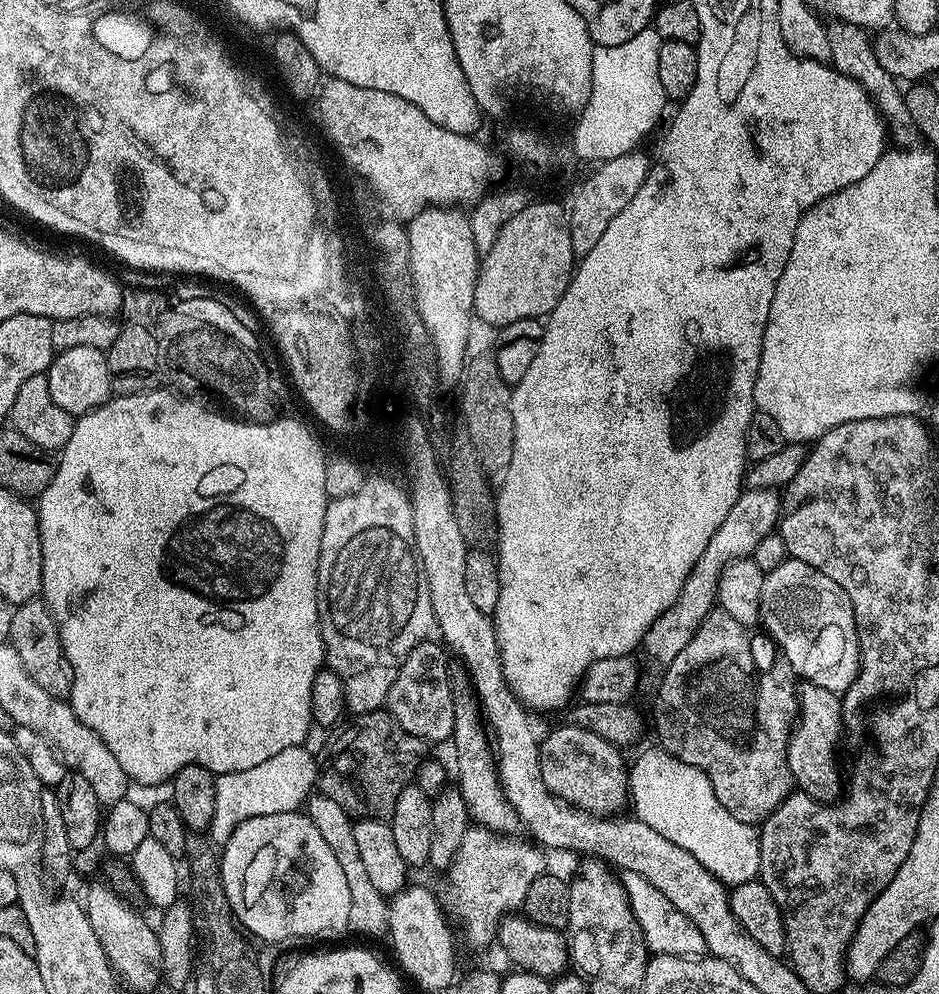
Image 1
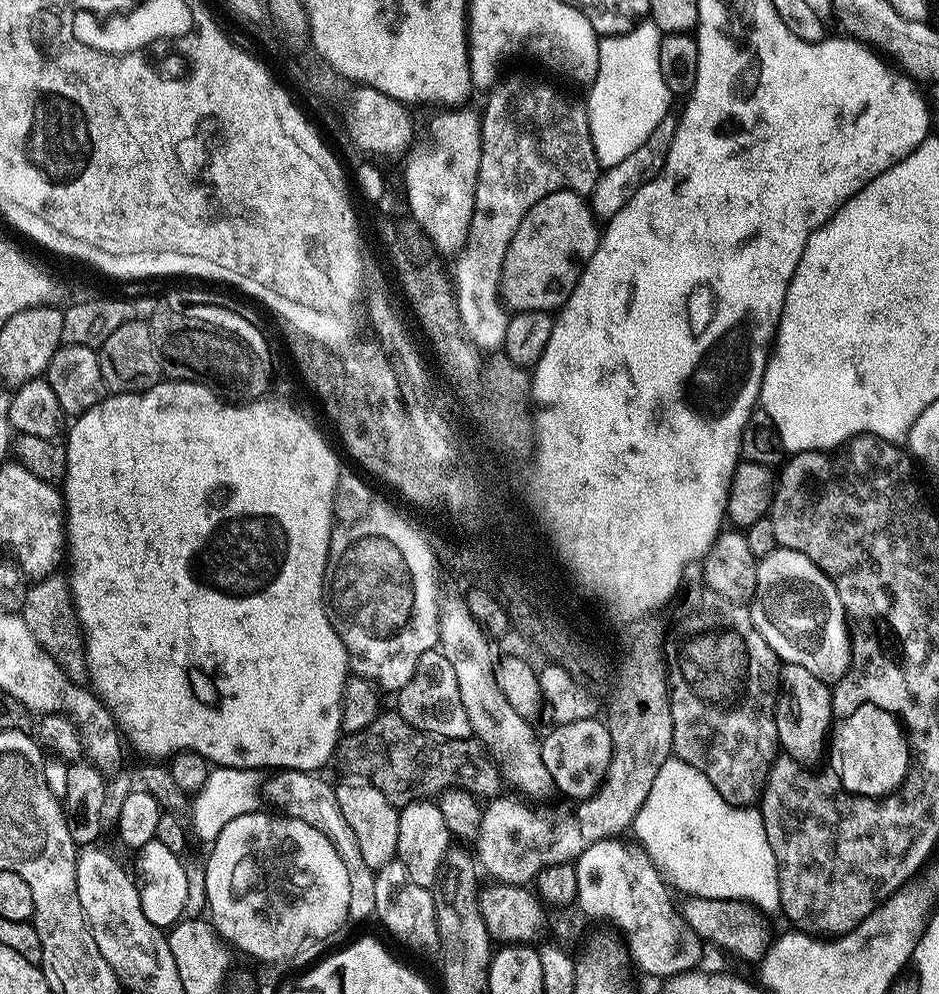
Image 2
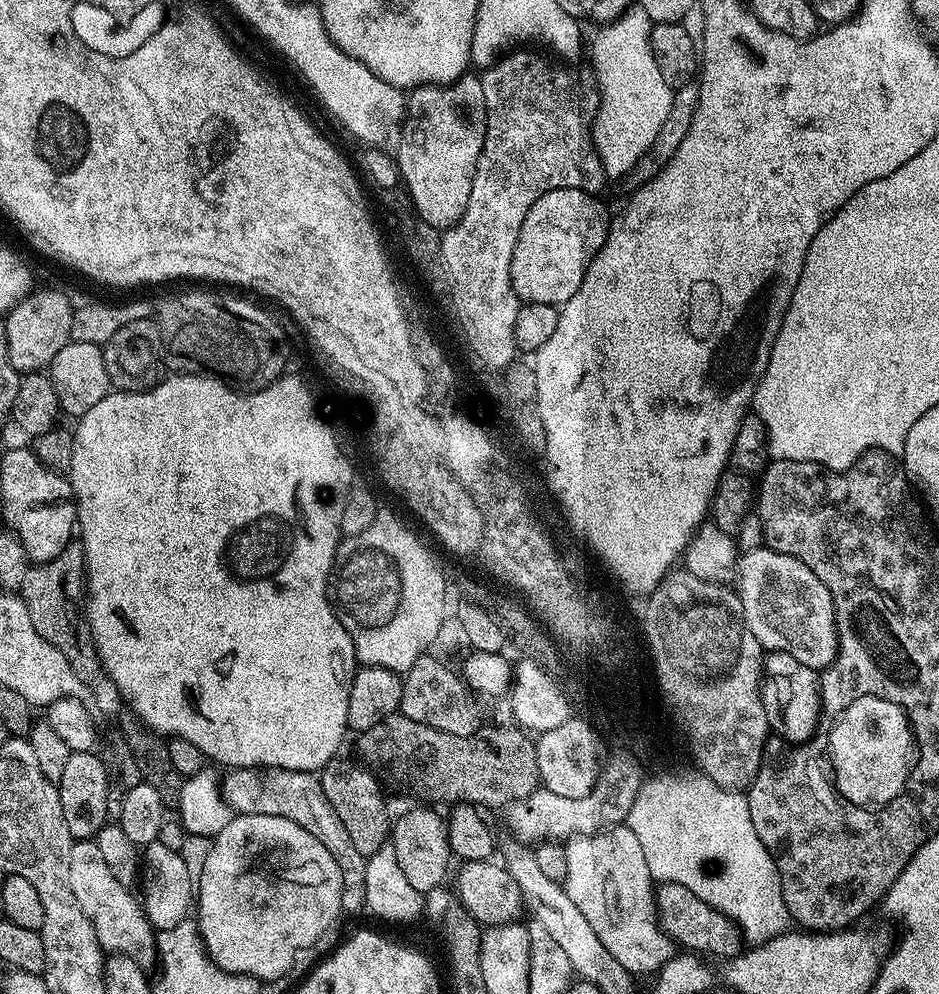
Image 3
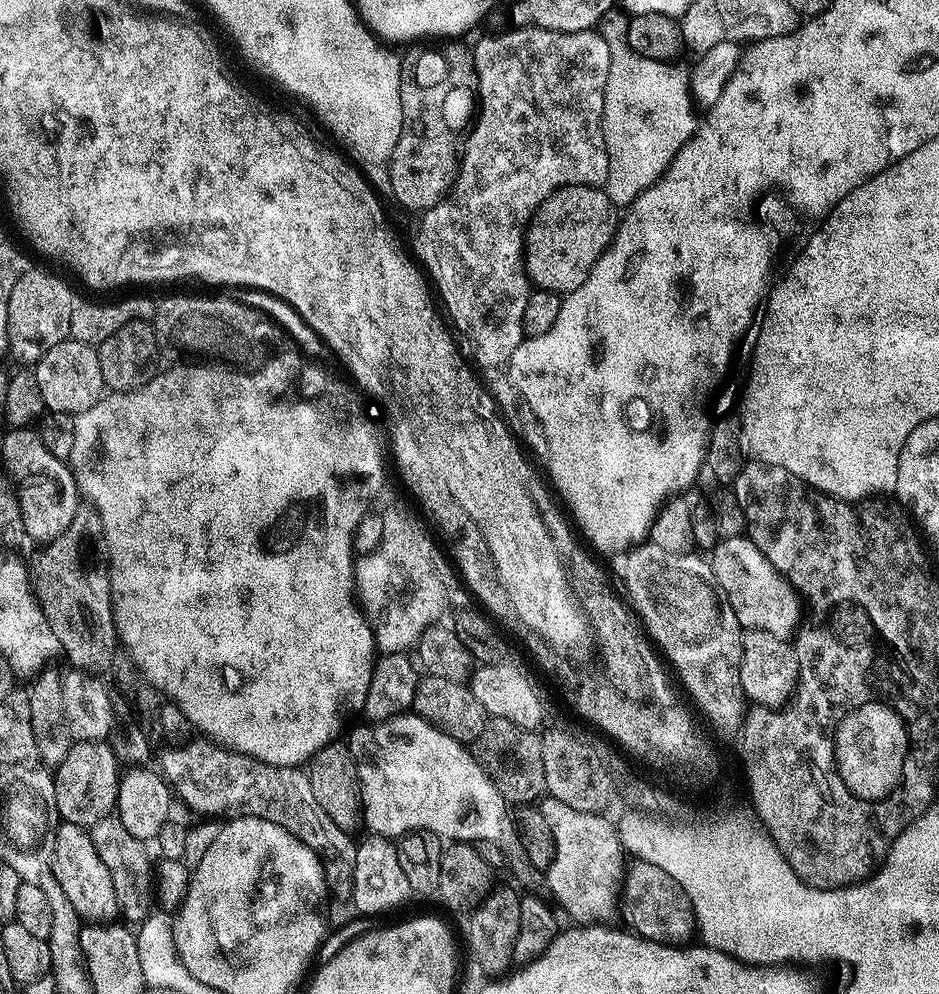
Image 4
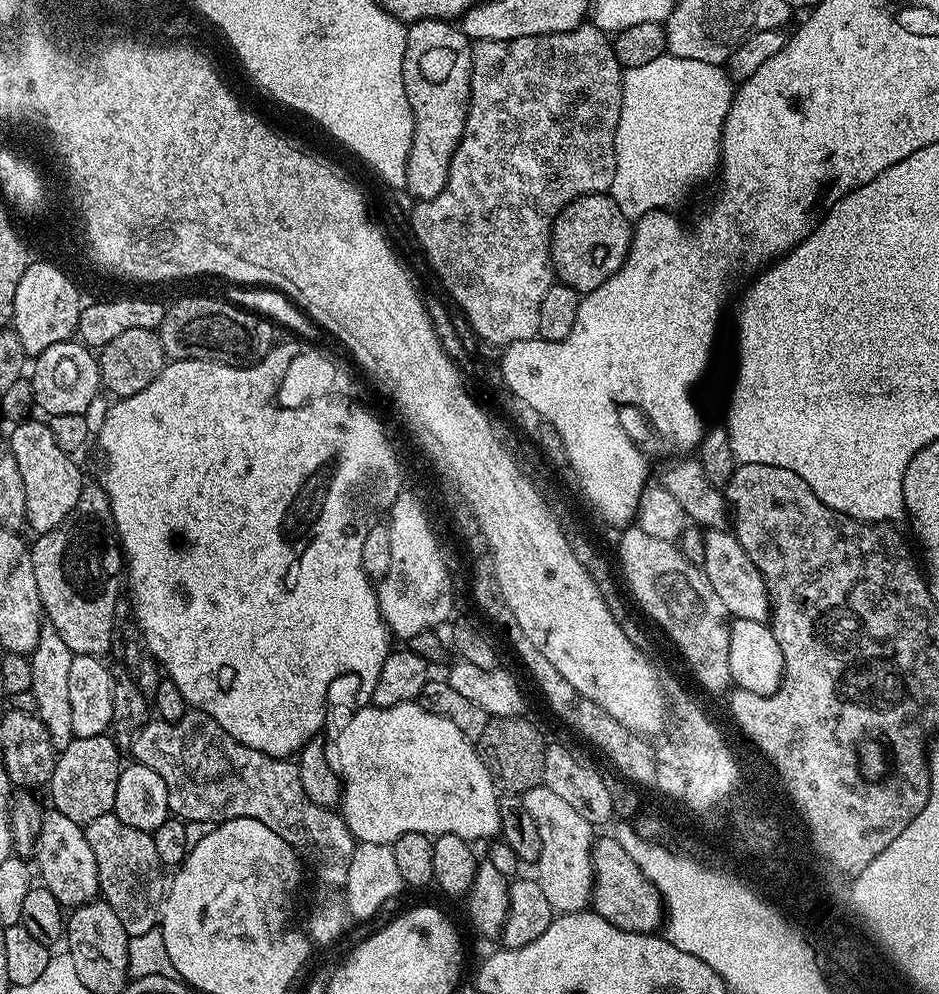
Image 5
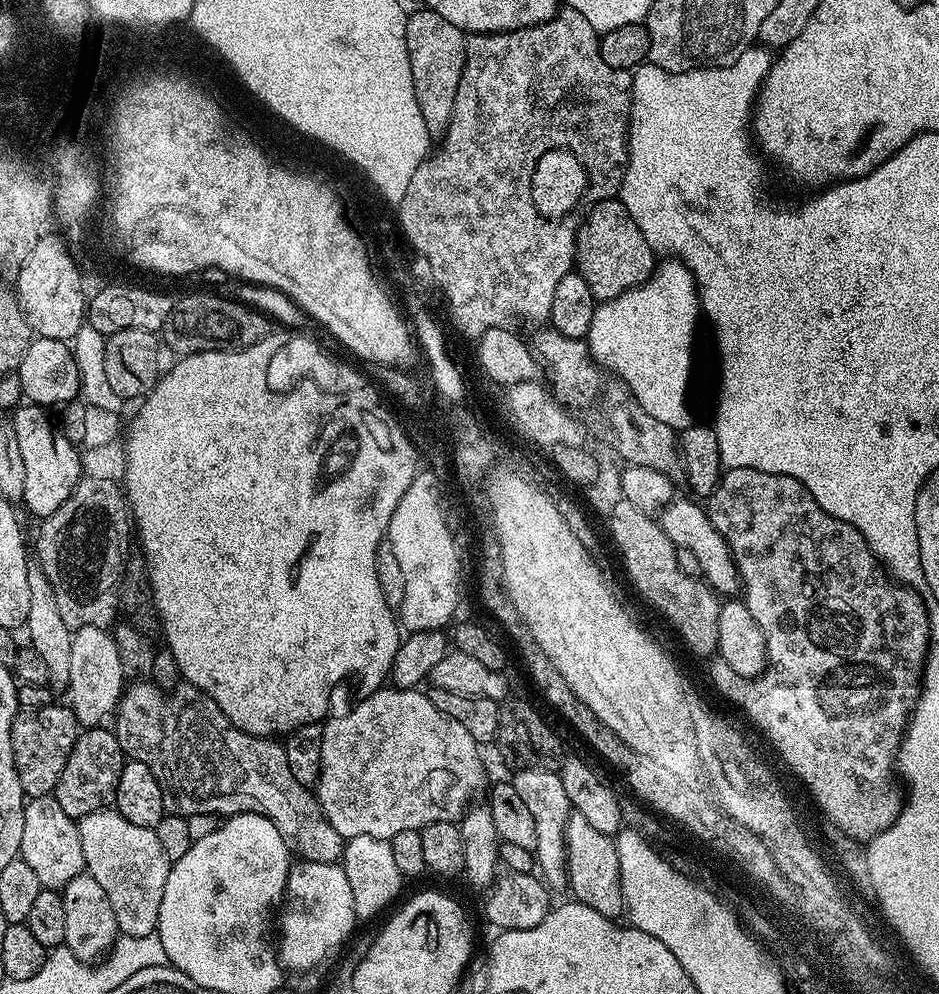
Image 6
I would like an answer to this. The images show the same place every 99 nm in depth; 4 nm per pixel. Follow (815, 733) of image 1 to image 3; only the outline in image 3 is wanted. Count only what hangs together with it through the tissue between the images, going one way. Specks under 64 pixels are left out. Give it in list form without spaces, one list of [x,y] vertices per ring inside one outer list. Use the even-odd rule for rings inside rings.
[[[772,652],[766,660],[766,675],[762,681],[764,705],[769,717],[774,721],[774,728],[788,740],[800,744],[816,732],[822,715],[820,696],[821,677],[817,669],[798,662],[785,652]]]

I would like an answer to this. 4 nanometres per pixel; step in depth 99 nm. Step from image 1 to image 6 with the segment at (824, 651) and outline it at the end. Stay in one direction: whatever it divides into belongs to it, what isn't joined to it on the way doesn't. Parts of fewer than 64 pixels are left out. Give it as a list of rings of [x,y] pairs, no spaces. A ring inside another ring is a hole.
[[[673,498],[658,512],[660,528],[670,538],[670,542],[677,548],[685,548],[698,558],[702,566],[702,577],[713,592],[724,598],[732,598],[741,591],[740,577],[736,575],[736,562],[732,558],[732,552],[728,549],[728,542],[722,538],[710,522],[707,511],[700,508],[695,499],[679,500]]]

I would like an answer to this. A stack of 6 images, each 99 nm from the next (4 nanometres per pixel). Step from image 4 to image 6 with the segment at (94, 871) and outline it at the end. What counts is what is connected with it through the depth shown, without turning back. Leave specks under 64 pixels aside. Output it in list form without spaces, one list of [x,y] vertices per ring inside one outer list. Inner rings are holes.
[[[55,795],[33,796],[25,803],[19,859],[34,870],[41,888],[63,890],[74,877],[85,871],[82,838],[78,838],[76,820],[58,806]]]

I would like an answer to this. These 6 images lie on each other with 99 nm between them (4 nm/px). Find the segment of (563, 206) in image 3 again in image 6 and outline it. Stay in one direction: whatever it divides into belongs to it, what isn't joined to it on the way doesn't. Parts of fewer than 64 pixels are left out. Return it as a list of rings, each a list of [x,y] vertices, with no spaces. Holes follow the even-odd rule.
[[[618,198],[598,202],[583,217],[576,231],[574,268],[586,278],[596,301],[613,300],[626,290],[638,287],[651,278],[657,263],[657,253],[646,242],[642,230],[638,230],[638,222],[630,218],[630,210]]]

